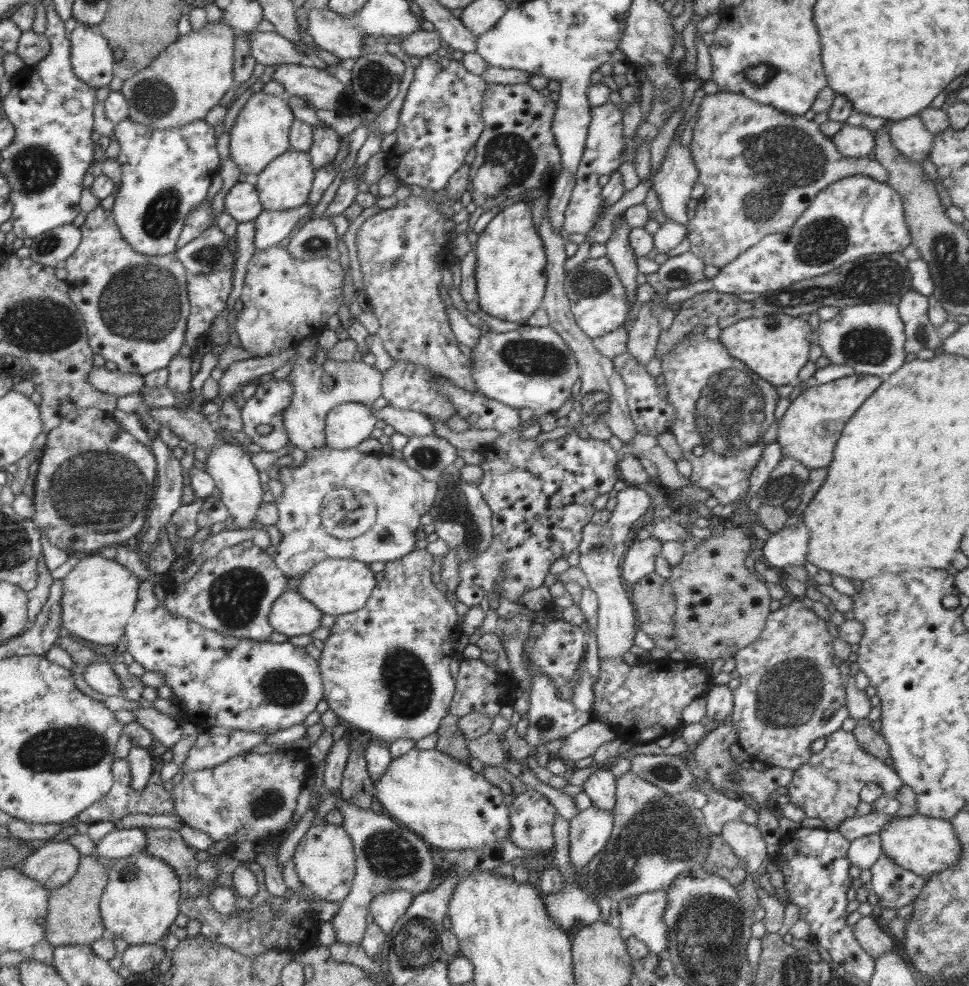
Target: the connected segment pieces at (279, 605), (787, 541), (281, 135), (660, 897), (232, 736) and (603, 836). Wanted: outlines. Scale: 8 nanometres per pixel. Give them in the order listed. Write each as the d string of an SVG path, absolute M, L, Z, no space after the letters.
M286 590L272 604L268 623L276 633L297 637L310 635L320 627L323 615L297 590Z
M789 515L786 524L764 543L758 552L767 565L781 570L792 565L804 568L809 551L810 531L802 516Z
M258 86L237 116L230 135L230 154L240 173L254 179L276 157L289 150L289 130L294 123L290 106L278 96L264 93Z
M668 890L623 898L617 905L620 915L619 931L623 938L637 938L652 953L665 955L668 927L663 922L663 912L669 901L667 897Z
M212 727L201 729L196 743L181 765L181 772L188 774L202 768L214 768L254 746L264 744L272 732L246 732L235 728Z
M592 805L569 820L569 859L579 872L600 852L610 838L614 826L612 810L600 810Z

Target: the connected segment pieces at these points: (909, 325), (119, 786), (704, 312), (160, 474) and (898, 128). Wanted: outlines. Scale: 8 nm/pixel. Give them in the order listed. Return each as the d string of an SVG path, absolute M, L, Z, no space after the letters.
M913 288L904 293L897 309L904 325L904 334L907 336L904 350L918 353L919 350L930 348L935 350L943 343L937 327L928 319L928 296L916 292Z
M116 759L112 762L112 788L98 801L85 808L78 816L79 822L94 824L94 822L113 822L127 814L173 814L175 806L170 791L164 789L160 779L160 769L153 771L144 790L137 792L131 787L131 774L128 762L125 759Z
M704 291L700 294L685 300L676 312L674 321L670 326L670 344L677 344L676 340L688 334L695 326L712 326L727 327L742 319L754 316L753 304L750 301L742 301L737 295L731 295L723 292Z
M153 434L151 436L152 454L157 462L156 487L146 518L150 528L138 546L148 556L162 528L166 529L169 524L172 524L172 518L181 506L182 489L185 487L182 483L184 474L180 461L174 457L171 448L160 437Z
M918 115L889 123L892 145L908 159L922 163L930 158L934 134L930 133Z

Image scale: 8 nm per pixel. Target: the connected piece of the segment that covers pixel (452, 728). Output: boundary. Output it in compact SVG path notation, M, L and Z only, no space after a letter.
M448 711L447 715L440 721L437 732L437 744L435 750L442 752L454 759L469 765L471 755L467 748L467 740L458 728L459 717Z

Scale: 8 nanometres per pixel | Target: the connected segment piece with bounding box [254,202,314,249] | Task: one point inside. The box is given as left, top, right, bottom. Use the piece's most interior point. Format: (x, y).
(271, 227)

